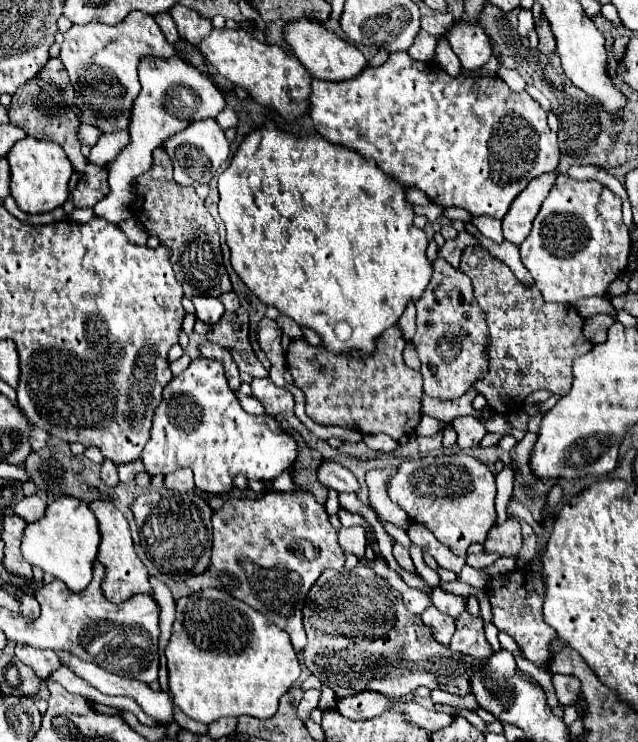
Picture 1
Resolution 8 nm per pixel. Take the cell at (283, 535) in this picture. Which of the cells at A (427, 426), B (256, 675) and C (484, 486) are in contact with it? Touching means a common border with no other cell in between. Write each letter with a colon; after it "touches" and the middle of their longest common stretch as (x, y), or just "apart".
A: apart
B: touches (252, 608)
C: apart

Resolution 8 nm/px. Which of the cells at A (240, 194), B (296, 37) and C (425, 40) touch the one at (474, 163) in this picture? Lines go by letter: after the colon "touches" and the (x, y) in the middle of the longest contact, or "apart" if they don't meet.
A: touches (361, 157)
B: touches (339, 80)
C: touches (418, 60)

